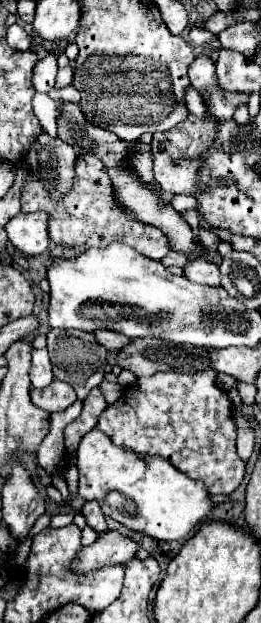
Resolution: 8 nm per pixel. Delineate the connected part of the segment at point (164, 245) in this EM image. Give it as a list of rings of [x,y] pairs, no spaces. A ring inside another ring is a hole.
[[[78,156],[76,160],[76,186],[74,190],[54,206],[54,200],[50,198],[48,190],[32,178],[22,186],[22,212],[34,212],[44,210],[48,214],[48,228],[50,228],[50,240],[58,246],[78,246],[88,244],[92,246],[106,246],[110,242],[124,242],[136,248],[140,254],[162,260],[170,252],[170,240],[162,234],[162,230],[154,226],[146,226],[142,222],[128,220],[112,202],[112,186],[110,178],[106,174],[106,168],[102,166],[100,158],[94,156]]]

